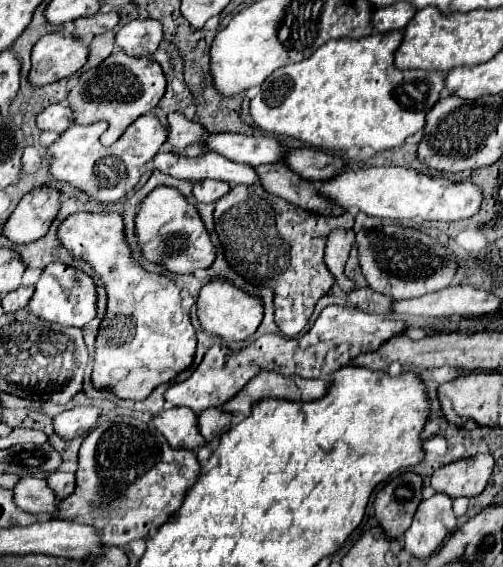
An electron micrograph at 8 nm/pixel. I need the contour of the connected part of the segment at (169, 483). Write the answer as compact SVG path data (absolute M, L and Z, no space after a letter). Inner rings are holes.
M114 416L100 422L82 442L74 492L58 504L54 514L40 512L38 520L74 520L94 526L106 546L126 546L136 538L148 538L170 514L178 510L184 490L200 474L196 454L172 450L154 430L132 416Z

